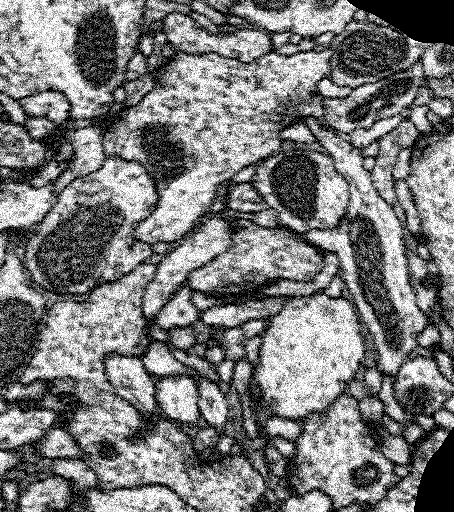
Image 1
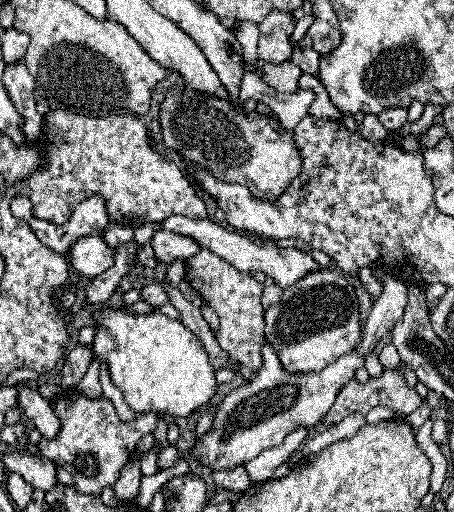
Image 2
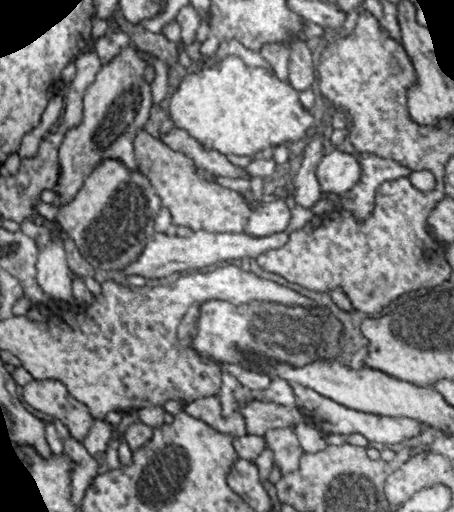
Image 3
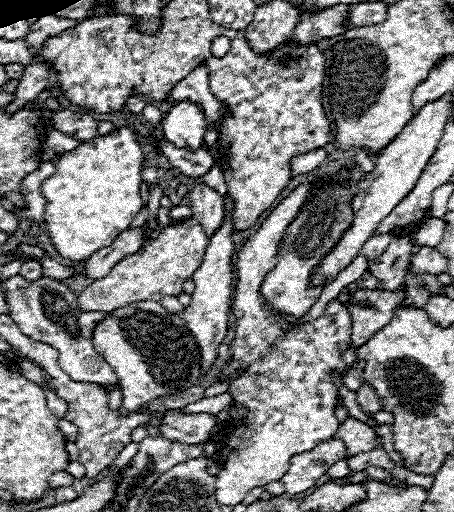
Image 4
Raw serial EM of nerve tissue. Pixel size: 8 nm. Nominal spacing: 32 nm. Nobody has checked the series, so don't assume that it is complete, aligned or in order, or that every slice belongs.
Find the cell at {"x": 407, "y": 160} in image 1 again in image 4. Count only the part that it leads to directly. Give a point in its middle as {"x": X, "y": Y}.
{"x": 70, "y": 433}

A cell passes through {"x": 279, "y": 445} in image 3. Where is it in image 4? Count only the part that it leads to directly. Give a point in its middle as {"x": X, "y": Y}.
{"x": 427, "y": 261}

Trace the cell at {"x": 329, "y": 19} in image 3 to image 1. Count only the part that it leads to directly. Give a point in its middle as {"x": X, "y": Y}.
{"x": 315, "y": 503}

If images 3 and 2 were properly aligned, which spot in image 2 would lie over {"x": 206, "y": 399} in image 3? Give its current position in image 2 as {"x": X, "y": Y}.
{"x": 317, "y": 118}

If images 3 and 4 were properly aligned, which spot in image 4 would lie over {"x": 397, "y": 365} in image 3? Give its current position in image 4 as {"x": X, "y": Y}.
{"x": 386, "y": 131}

